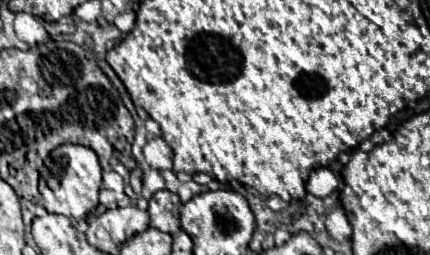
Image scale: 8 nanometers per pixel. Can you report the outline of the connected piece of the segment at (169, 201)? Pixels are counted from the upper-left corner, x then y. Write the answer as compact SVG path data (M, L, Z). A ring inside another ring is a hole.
M159 190L153 194L149 200L149 216L151 216L151 226L175 236L181 230L181 220L179 220L179 208L181 200L177 194L169 190Z

